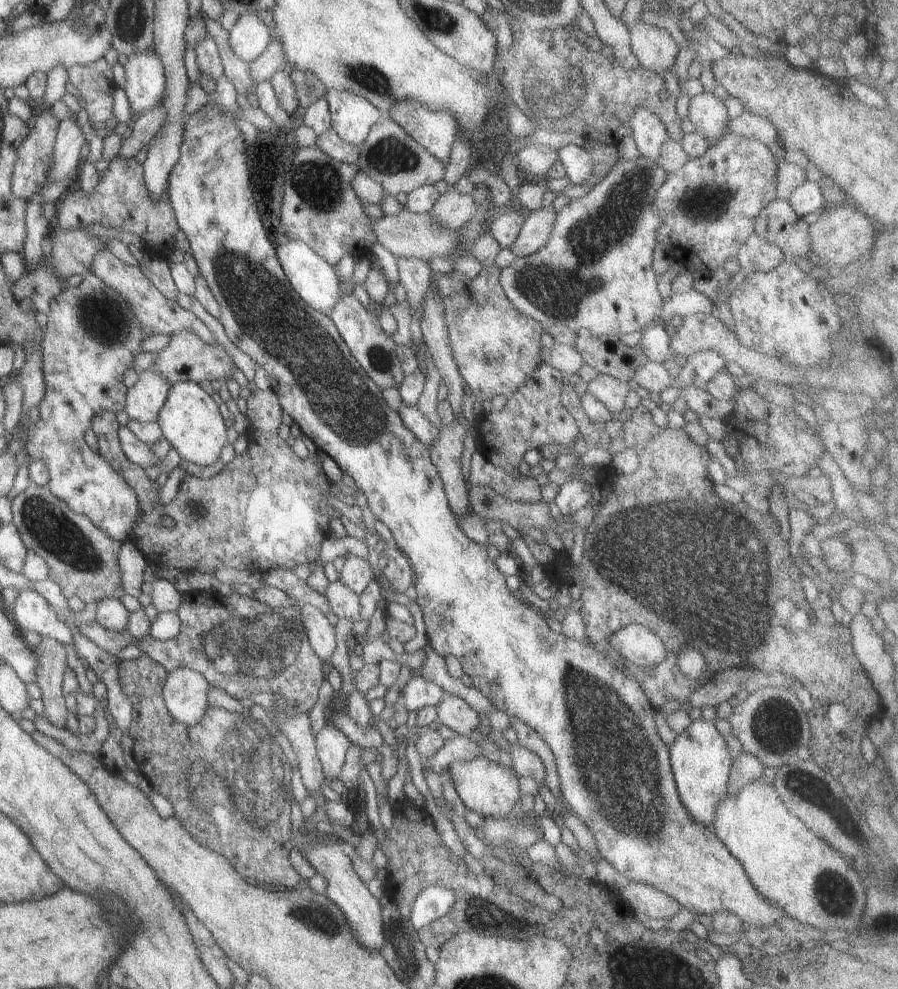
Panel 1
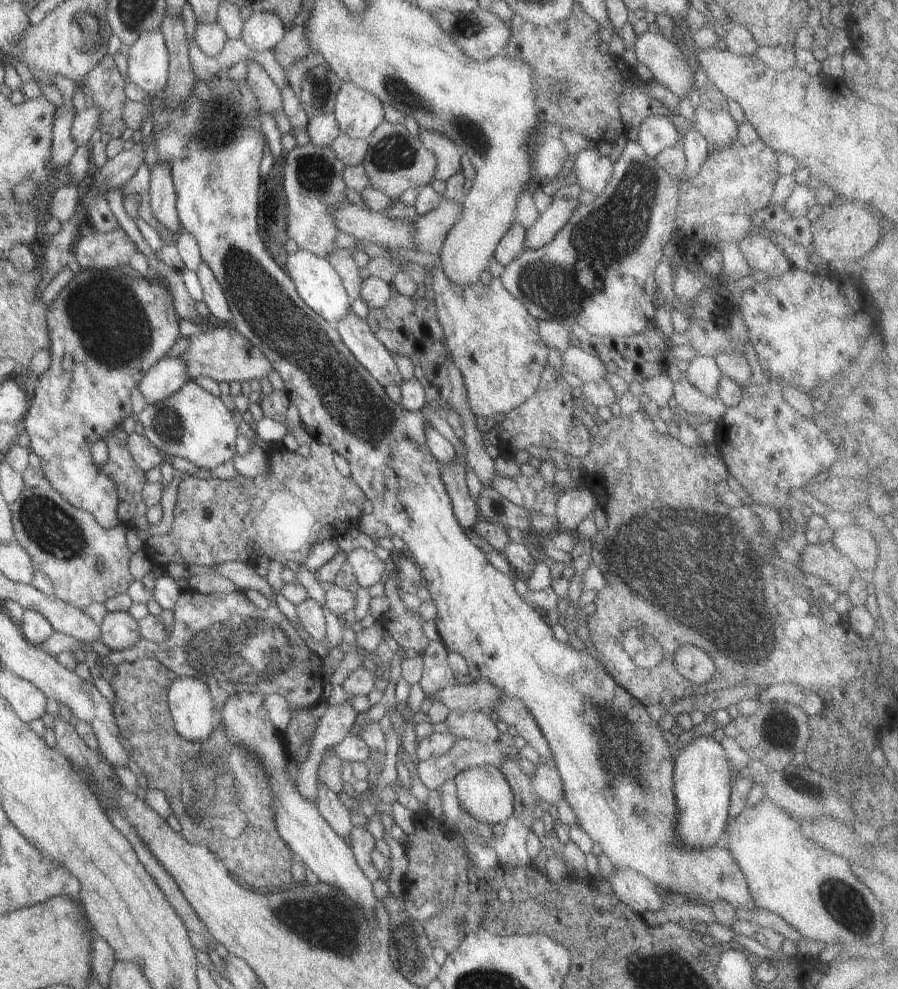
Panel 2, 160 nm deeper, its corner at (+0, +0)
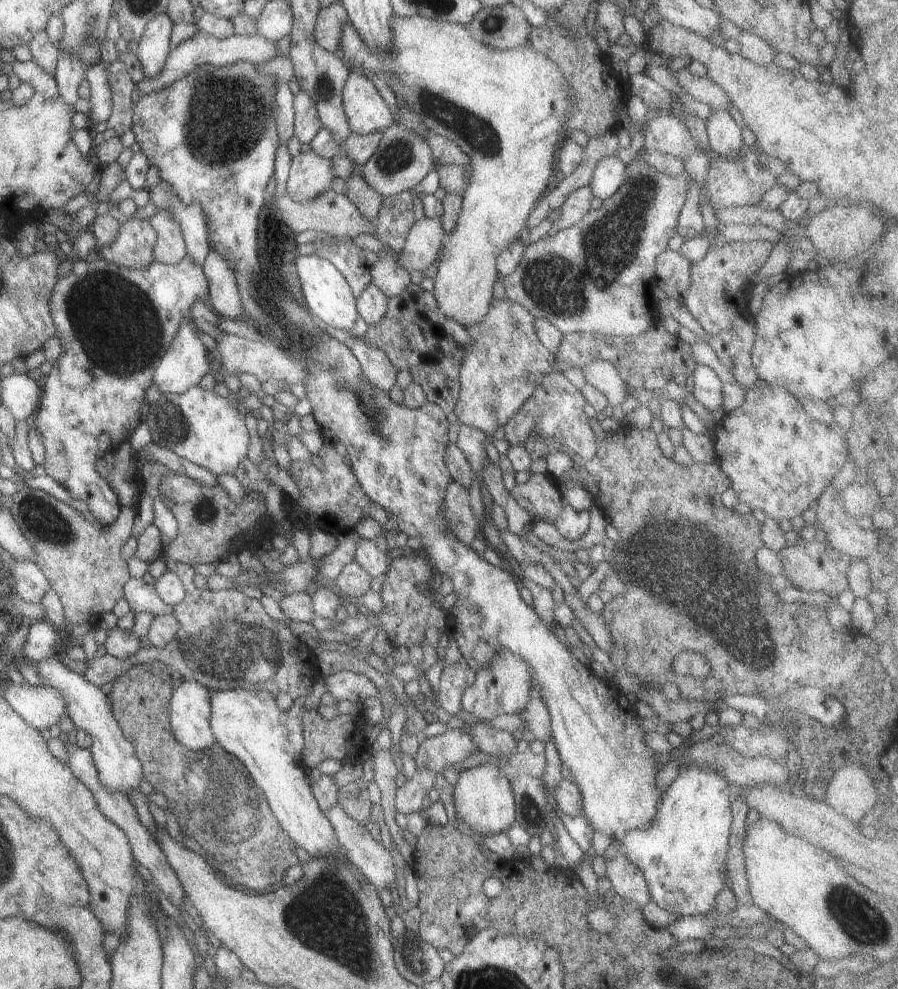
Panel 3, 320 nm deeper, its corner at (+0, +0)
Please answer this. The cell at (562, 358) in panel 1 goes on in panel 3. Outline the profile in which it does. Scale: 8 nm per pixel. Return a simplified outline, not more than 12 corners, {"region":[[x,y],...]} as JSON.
{"region":[[588,361],[586,382],[602,392],[611,407],[631,392],[607,361]]}

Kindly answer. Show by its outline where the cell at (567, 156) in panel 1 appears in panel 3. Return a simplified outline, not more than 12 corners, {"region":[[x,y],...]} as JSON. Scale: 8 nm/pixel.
{"region":[[616,156],[600,158],[589,181],[592,196],[609,198],[626,179]]}

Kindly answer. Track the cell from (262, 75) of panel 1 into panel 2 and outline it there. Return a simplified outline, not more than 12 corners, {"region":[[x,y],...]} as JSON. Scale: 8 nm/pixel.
{"region":[[304,26],[286,29],[271,50],[283,70],[310,52]]}

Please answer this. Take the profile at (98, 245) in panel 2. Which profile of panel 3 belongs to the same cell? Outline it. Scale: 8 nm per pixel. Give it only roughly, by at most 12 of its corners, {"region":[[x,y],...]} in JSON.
{"region":[[121,219],[115,240],[92,255],[128,269],[153,260],[156,232]]}

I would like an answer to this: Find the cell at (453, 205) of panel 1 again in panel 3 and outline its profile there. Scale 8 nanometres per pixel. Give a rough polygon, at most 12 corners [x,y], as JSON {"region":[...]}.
{"region":[[421,218],[397,262],[417,285],[435,264],[445,234],[440,218]]}

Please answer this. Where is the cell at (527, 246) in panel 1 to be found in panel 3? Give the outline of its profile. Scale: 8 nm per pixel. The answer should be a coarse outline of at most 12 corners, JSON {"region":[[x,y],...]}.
{"region":[[589,185],[570,192],[546,234],[575,224],[592,197]]}

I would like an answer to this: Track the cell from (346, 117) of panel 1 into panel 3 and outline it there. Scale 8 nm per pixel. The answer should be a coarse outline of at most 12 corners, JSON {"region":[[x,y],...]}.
{"region":[[350,72],[341,91],[352,133],[395,122],[376,86]]}

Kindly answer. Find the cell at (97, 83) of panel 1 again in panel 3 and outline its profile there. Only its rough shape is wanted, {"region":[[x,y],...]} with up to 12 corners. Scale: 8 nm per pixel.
{"region":[[119,59],[106,64],[112,105],[106,128],[117,136],[130,130],[131,90]]}

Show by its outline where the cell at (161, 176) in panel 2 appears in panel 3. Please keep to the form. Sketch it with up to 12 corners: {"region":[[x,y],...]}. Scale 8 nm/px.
{"region":[[165,211],[145,219],[156,232],[152,258],[176,265],[186,248],[178,222]]}

